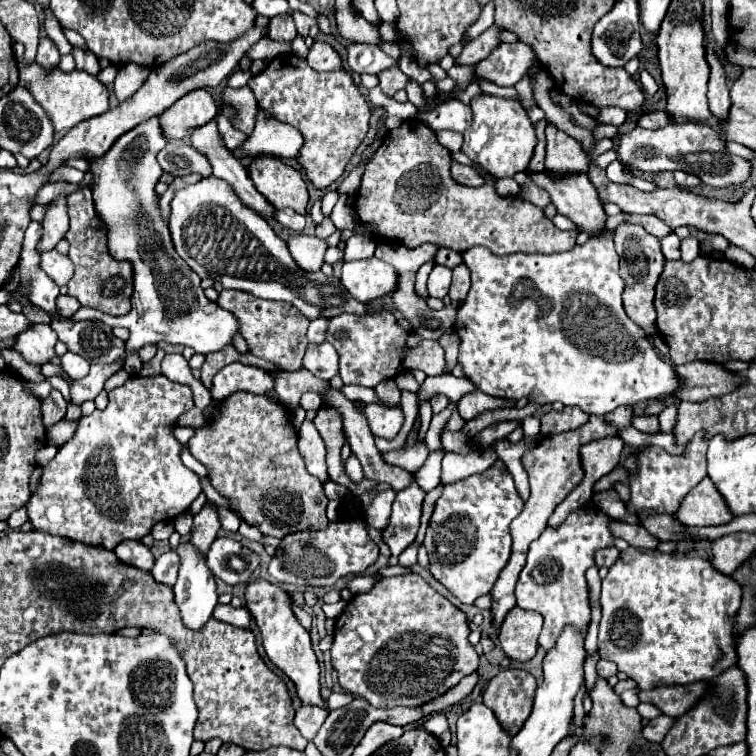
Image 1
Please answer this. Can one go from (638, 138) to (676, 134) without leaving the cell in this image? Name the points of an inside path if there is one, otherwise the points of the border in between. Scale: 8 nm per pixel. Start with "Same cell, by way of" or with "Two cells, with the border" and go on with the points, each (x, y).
Same cell, by way of (657, 141)

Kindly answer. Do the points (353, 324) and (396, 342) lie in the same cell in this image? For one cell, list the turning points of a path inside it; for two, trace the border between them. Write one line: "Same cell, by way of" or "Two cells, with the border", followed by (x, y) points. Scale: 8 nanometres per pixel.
Same cell, by way of (373, 333), (390, 331)

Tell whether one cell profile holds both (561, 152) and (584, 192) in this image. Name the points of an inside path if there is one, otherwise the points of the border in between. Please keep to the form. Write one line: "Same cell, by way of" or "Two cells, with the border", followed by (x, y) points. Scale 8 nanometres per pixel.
Two cells, with the border (544, 170), (550, 173), (553, 177), (589, 174)

